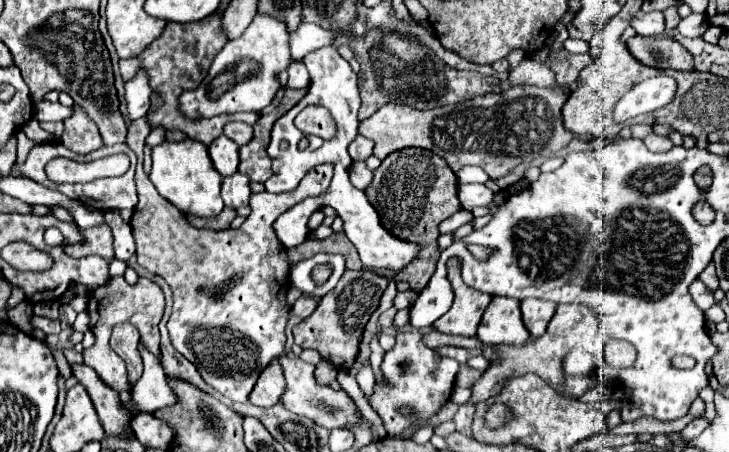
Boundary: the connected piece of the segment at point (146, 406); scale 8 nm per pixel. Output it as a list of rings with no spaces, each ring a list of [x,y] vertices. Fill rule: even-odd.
[[[142,342],[138,348],[144,360],[143,374],[133,386],[130,402],[122,404],[130,416],[136,416],[138,412],[154,412],[176,402],[176,396],[172,396],[172,390],[166,386],[168,382],[158,358],[152,356]]]

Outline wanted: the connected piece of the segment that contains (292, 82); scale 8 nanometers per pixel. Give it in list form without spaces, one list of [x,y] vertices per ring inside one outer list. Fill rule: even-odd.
[[[292,62],[290,68],[288,68],[288,82],[286,82],[286,88],[306,88],[308,82],[310,82],[310,76],[308,76],[308,70],[304,68],[302,62]]]

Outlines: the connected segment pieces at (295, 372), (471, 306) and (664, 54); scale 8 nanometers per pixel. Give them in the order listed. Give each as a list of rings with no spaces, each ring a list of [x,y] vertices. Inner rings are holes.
[[[278,356],[278,362],[284,370],[284,378],[286,378],[286,390],[282,394],[282,404],[284,408],[288,408],[288,412],[294,412],[298,416],[308,416],[310,420],[314,420],[318,426],[326,428],[326,430],[334,430],[334,428],[352,428],[356,424],[360,424],[362,416],[358,406],[354,404],[354,400],[350,400],[350,396],[344,390],[332,390],[330,386],[318,384],[314,378],[314,366],[300,360],[300,358],[288,358],[288,356]]]
[[[451,258],[447,262],[450,282],[454,288],[454,304],[452,308],[434,322],[434,328],[442,334],[458,334],[458,336],[476,336],[476,328],[484,310],[488,308],[492,296],[478,292],[472,286],[466,286],[460,278],[460,260]]]
[[[632,36],[626,42],[628,52],[644,66],[652,68],[672,68],[672,70],[692,70],[692,56],[676,44],[672,38],[664,36]]]

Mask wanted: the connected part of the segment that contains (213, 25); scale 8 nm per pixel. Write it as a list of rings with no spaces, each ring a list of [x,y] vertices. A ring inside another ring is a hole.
[[[214,12],[212,16],[198,20],[196,24],[172,24],[172,22],[168,22],[162,36],[158,40],[154,40],[142,54],[138,54],[134,58],[120,60],[120,72],[122,72],[124,80],[130,80],[140,68],[146,68],[148,76],[150,76],[150,88],[154,90],[154,94],[164,98],[164,106],[160,108],[160,112],[148,112],[152,126],[162,124],[166,130],[180,130],[188,138],[200,140],[202,144],[208,146],[214,138],[218,138],[222,134],[222,130],[228,122],[240,120],[246,124],[254,124],[258,120],[256,112],[220,114],[218,118],[206,118],[206,120],[188,120],[180,112],[178,98],[180,98],[182,90],[194,90],[204,80],[206,70],[202,66],[210,66],[216,52],[220,52],[220,48],[224,48],[226,42],[228,42],[228,36],[224,34],[224,28],[222,28],[222,14]]]

